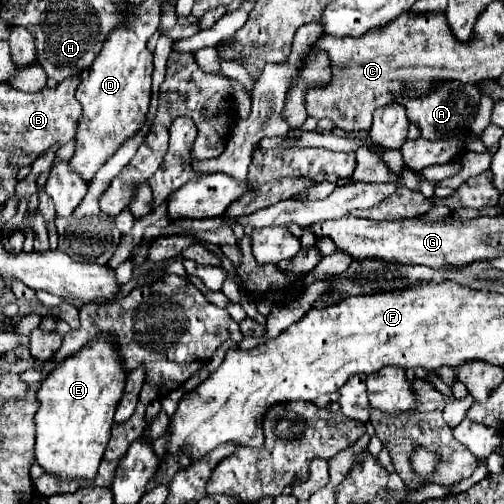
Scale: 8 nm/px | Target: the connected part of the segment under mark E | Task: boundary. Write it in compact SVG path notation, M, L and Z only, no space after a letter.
M98 334L94 342L82 346L78 354L66 358L66 362L58 362L58 370L48 374L38 390L40 408L36 412L36 462L50 474L62 480L76 480L86 478L92 480L98 472L102 454L106 450L106 442L110 440L110 428L114 422L116 406L122 398L122 390L126 388L126 372L122 370L122 362L118 362L118 346L114 346L114 338L106 338L106 334Z

